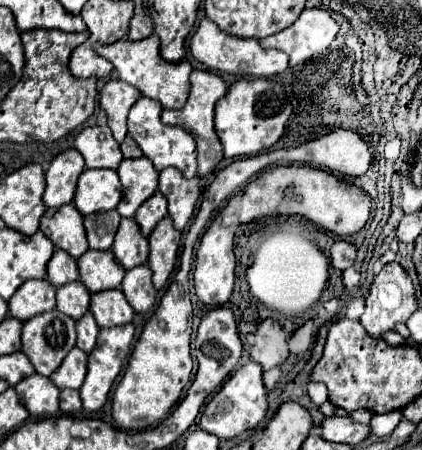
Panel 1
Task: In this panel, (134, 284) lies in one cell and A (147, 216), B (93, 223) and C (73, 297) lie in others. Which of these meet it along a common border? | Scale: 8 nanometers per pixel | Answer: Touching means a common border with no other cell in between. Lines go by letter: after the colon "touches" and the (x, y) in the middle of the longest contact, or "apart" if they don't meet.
A: apart
B: apart
C: apart

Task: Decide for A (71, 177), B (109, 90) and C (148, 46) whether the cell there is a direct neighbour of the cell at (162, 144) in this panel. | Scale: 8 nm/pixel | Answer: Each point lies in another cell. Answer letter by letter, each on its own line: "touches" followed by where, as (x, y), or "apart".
A: apart
B: touches (128, 114)
C: touches (155, 100)

